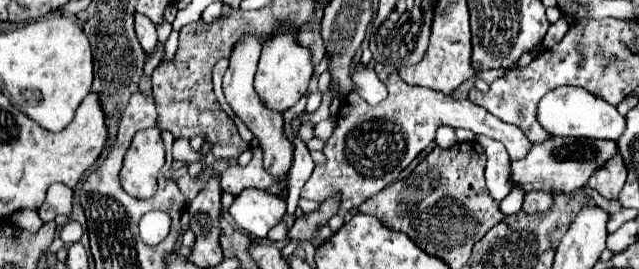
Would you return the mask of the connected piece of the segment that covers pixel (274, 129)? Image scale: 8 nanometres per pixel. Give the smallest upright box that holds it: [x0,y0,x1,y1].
[223,38,293,198]

